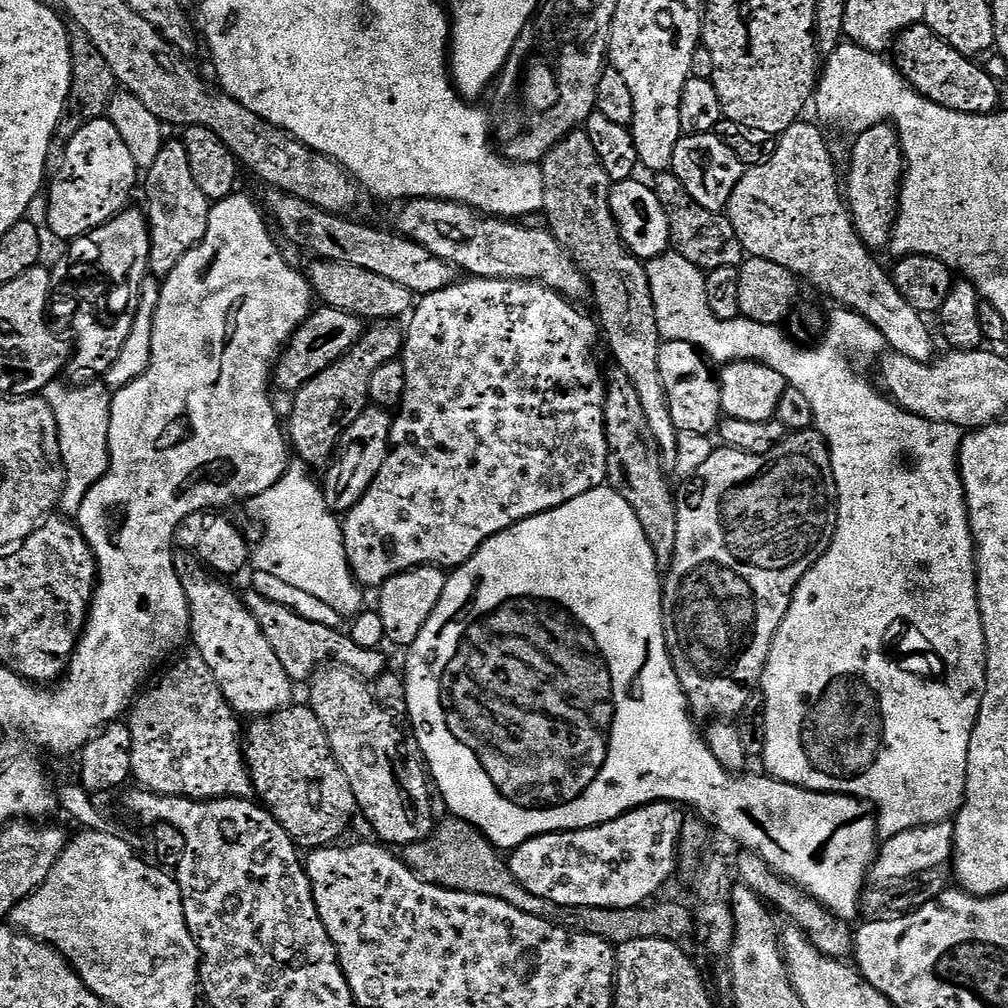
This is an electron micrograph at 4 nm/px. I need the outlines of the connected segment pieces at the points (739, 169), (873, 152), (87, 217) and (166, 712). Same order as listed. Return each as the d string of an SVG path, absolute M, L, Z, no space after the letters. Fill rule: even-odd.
M711 132L706 134L694 134L693 136L681 135L678 146L674 146L674 158L672 159L671 172L686 186L690 198L698 202L711 212L723 213L730 202L730 194L734 194L734 186L742 178L746 165L740 161L738 154L726 146Z
M886 123L870 126L866 131L859 133L853 140L856 141L852 144L852 161L848 164L848 176L846 172L846 203L849 212L852 213L852 223L856 226L856 233L860 236L860 241L862 241L868 249L887 249L892 242L892 228L896 225L896 214L900 206L900 185L904 179L904 151L900 149L900 136L896 133L896 126L894 124Z
M107 118L82 126L82 130L78 130L78 134L74 134L74 138L63 145L62 152L64 161L56 177L53 180L51 177L47 189L48 228L58 239L71 242L102 227L106 221L124 211L132 187L135 184L137 187L138 169L126 142L122 142L118 130L114 130Z
M188 651L180 654L185 656L177 655L137 695L127 713L135 783L140 783L141 789L163 796L185 796L191 800L247 800L253 790L248 763L244 761L241 721L226 702L202 654Z

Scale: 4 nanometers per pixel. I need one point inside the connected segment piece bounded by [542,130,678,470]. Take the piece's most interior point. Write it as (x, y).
(577, 202)

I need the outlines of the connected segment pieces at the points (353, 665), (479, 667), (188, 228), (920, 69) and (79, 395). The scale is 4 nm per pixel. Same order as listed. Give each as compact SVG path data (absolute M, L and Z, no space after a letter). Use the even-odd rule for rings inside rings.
M251 590L245 591L242 599L250 614L254 614L254 622L262 626L262 634L266 634L266 642L270 642L278 662L282 662L282 670L286 670L293 682L311 681L327 664L349 668L351 672L357 672L365 678L382 675L388 664L380 648L367 649L365 646L358 646L347 631L322 626L322 622L310 622L310 618L302 618L302 614L294 614L294 610L278 602L270 602L262 598L262 594Z
M605 486L578 494L578 498L570 498L570 502L554 510L526 518L485 542L466 563L448 576L446 590L434 614L430 614L426 626L422 626L422 634L418 634L411 648L407 649L406 656L408 669L404 672L404 700L408 703L408 716L412 719L411 731L425 758L431 779L435 787L436 784L440 787L440 796L449 808L447 811L453 817L473 824L497 848L511 850L547 832L593 828L595 824L610 822L634 808L641 808L643 804L689 804L696 811L693 813L702 814L707 825L713 829L716 827L722 835L740 844L736 846L758 854L758 858L765 860L772 871L785 876L787 880L793 880L799 888L806 889L837 918L849 922L857 919L860 894L866 887L866 877L878 847L877 815L873 805L867 800L857 800L855 796L812 792L808 788L775 780L767 774L736 775L726 771L718 758L710 754L708 744L698 728L696 732L697 725L688 707L688 698L678 682L678 674L666 646L662 569L656 565L654 550L650 550L650 542L646 542L646 533L642 530L642 522L638 522L638 514L634 514L630 502L626 502L626 498L622 498L622 494L614 489Z
M172 138L165 139L162 150L158 150L158 159L155 160L154 166L146 169L145 178L142 180L142 188L144 184L144 196L148 199L148 208L146 207L146 215L148 218L148 230L152 234L152 245L150 246L150 272L153 277L163 278L170 274L170 270L174 270L174 266L178 266L178 262L182 262L184 255L188 253L198 242L202 242L202 238L206 234L206 226L210 222L210 210L213 201L206 198L206 194L202 194L202 189L198 187L198 182L194 182L194 173L190 170L190 157L186 154L186 146L183 139Z
M926 23L910 25L910 27L894 41L894 63L903 74L904 81L918 94L930 98L930 102L938 102L938 106L946 106L946 110L958 110L962 114L990 116L1001 107L1001 85L989 74L984 66L976 65L971 56L964 56L954 46L950 46Z
M63 379L52 380L42 390L45 402L56 419L56 429L60 435L60 463L64 469L64 492L60 496L59 511L65 517L74 518L79 514L86 494L106 474L110 454L110 406L112 392L103 382L84 382L81 388L63 384Z

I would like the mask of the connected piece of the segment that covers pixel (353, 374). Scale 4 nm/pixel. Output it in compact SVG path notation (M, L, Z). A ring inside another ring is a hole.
M376 322L365 327L351 350L338 358L338 362L322 370L322 374L310 378L310 382L306 382L306 386L291 397L292 413L288 420L286 416L286 436L291 451L309 468L327 469L341 434L369 407L370 378L374 378L378 366L386 366L386 362L397 359L403 353L404 338L401 325L396 322Z

